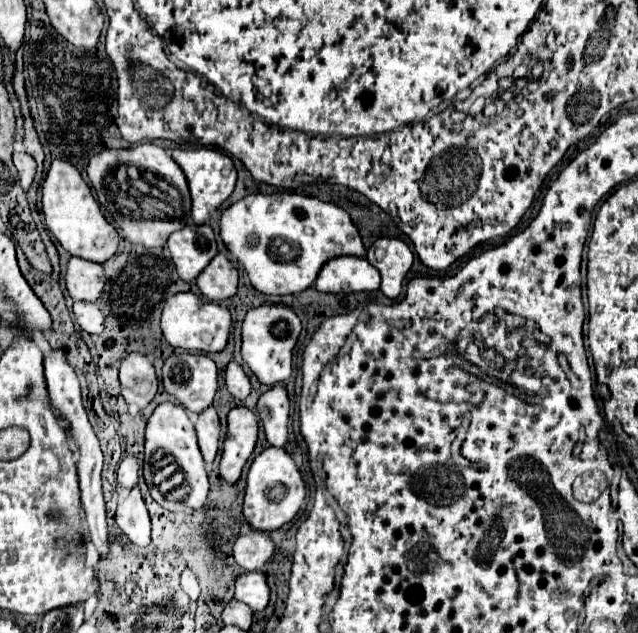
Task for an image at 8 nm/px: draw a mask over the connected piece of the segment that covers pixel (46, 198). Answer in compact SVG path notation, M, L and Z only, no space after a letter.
M54 160L50 164L50 170L42 182L42 210L48 230L72 256L94 262L106 262L110 256L114 256L118 248L116 228L104 218L98 202L92 196L90 186L70 162Z

